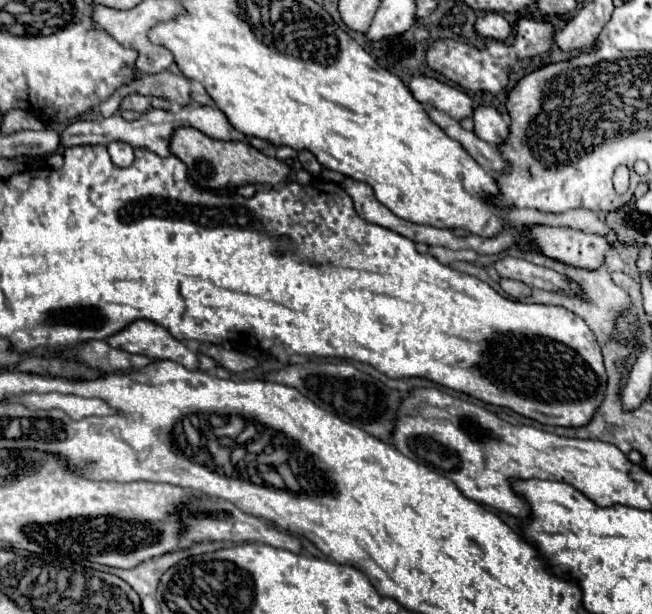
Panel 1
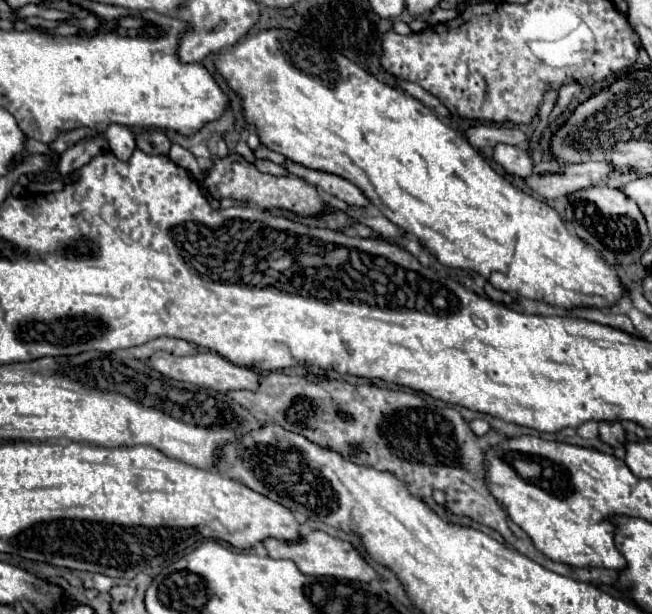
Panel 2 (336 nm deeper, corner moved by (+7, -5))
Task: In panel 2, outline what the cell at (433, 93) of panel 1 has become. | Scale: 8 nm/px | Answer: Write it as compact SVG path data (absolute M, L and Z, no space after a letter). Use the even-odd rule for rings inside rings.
M474 125L466 131L466 139L476 149L492 149L498 143L508 145L522 145L526 141L526 135L520 129L508 129L500 125Z

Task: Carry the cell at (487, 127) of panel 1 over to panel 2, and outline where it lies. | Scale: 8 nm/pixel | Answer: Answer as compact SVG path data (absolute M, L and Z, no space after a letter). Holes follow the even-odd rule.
M496 145L494 161L506 169L506 173L516 177L528 177L532 173L532 159L522 147L516 145Z

